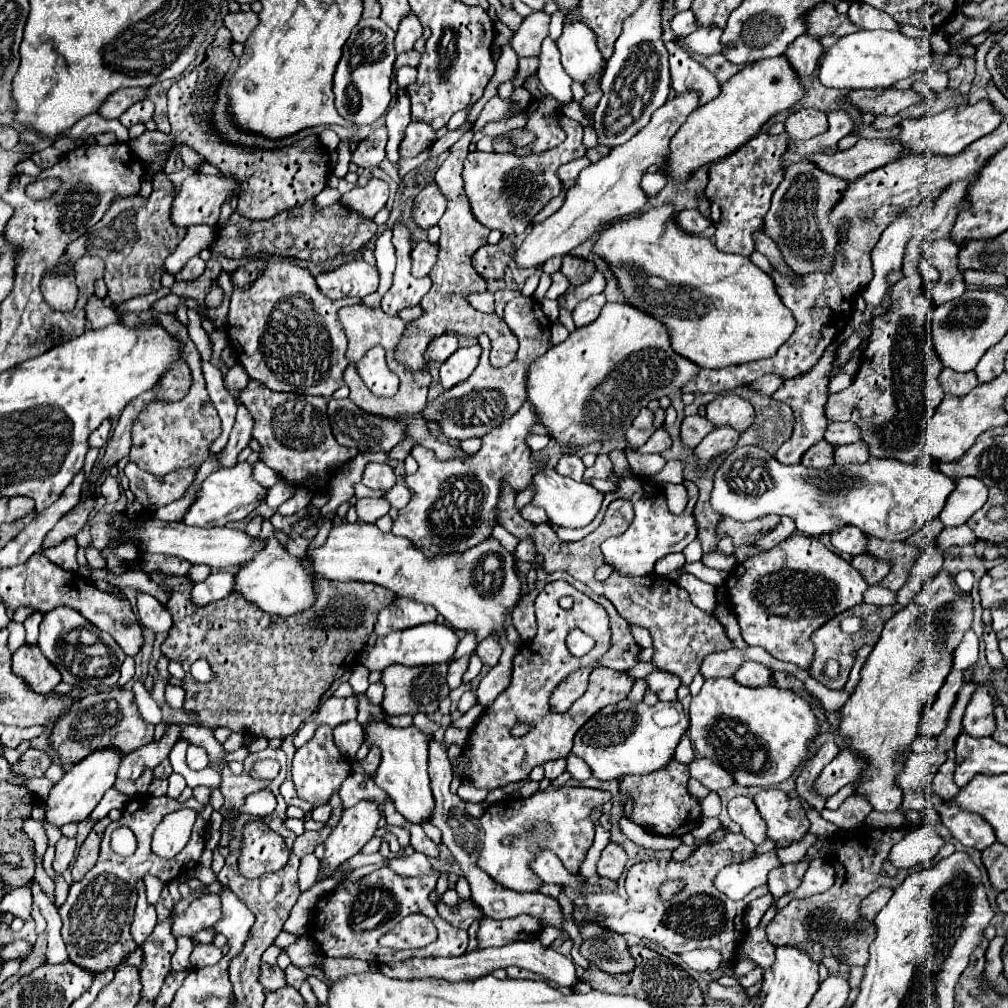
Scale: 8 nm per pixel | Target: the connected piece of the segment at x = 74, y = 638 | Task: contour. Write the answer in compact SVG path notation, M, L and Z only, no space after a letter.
M56 607L54 611L44 613L38 647L42 655L46 655L46 659L50 659L50 663L60 671L62 681L78 685L80 689L114 687L126 657L108 633L100 631L90 623L84 623L82 615L72 607Z

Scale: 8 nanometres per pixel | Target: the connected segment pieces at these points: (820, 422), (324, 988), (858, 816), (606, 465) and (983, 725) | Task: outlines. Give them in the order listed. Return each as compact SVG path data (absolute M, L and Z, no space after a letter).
M834 341L828 349L826 349L826 355L822 355L822 359L818 361L818 367L814 367L814 371L810 371L810 375L802 375L802 379L790 379L790 381L784 381L780 385L780 389L776 393L772 393L772 399L776 401L782 401L786 403L788 407L792 407L794 411L794 433L792 437L778 449L778 453L774 455L780 463L784 465L794 465L794 463L800 463L802 455L818 441L822 441L824 437L824 431L828 427L828 419L824 417L824 403L828 399L828 373L830 373L830 365L832 365L832 359L834 359L834 351L838 347L838 341Z
M312 975L307 977L307 981L310 984L318 1001L320 1001L321 1004L327 1004L327 998L329 993L328 985L324 981Z
M852 795L837 810L824 808L820 814L841 829L854 829L864 825L872 810L872 806L865 798Z
M598 455L596 457L596 463L590 469L586 469L584 483L590 485L592 479L608 479L610 473L612 473L612 463L610 463L608 455Z
M976 687L970 705L964 715L964 731L970 737L988 737L994 731L994 699L988 695L986 687Z

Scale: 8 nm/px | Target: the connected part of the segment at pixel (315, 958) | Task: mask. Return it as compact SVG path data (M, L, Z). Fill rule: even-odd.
M302 937L296 943L288 945L282 949L294 965L298 967L306 967L306 965L318 965L318 961L322 961L322 953L318 951L318 947L314 947L314 943L310 943L310 939Z

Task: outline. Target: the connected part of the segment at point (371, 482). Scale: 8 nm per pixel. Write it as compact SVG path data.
M368 463L364 469L364 475L362 475L362 483L370 489L378 489L378 491L386 493L388 489L394 487L396 475L394 475L392 467L386 463Z

